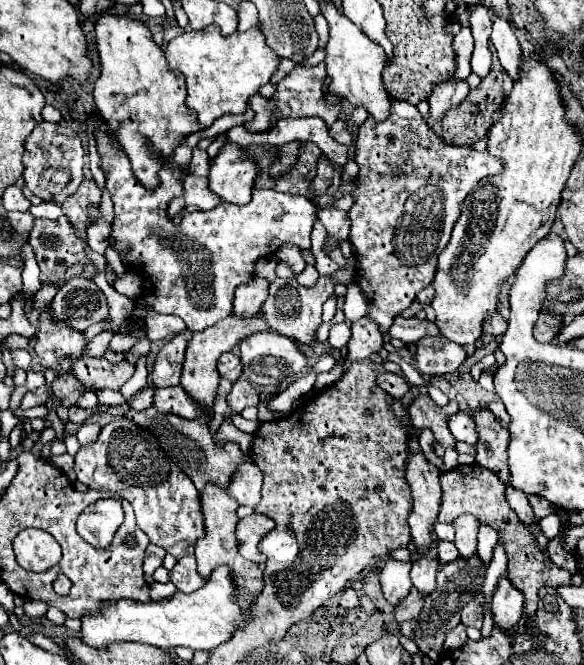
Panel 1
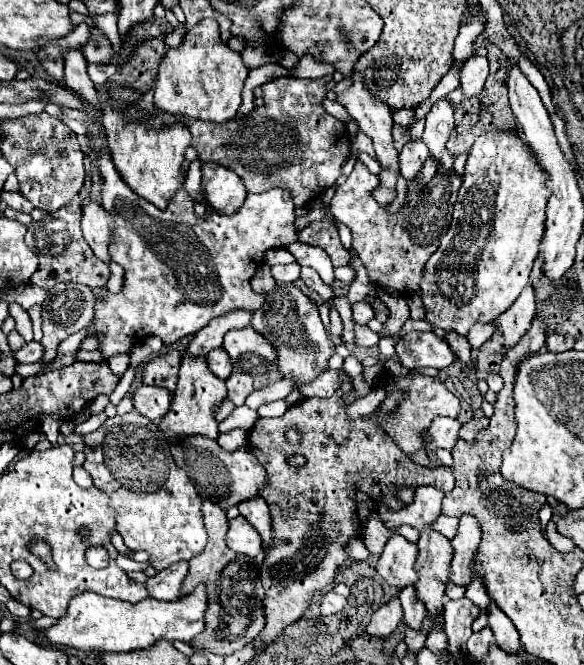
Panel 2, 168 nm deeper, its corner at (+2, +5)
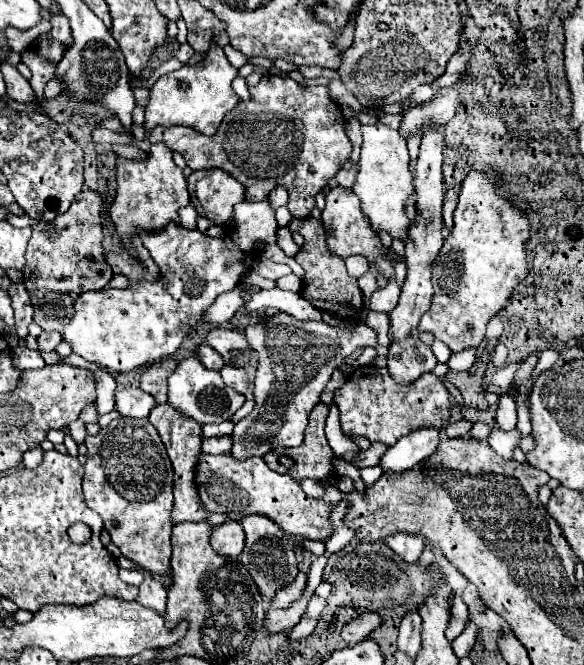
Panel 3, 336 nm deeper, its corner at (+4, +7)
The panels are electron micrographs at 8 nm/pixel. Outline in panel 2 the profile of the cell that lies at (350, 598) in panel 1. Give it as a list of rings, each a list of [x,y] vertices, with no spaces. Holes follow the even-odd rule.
[[[330,590],[322,598],[322,614],[338,614],[338,612],[342,612],[346,602],[348,602],[346,596],[340,596],[340,594]]]

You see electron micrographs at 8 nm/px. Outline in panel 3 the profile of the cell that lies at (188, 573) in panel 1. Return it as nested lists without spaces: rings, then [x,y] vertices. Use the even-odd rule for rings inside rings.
[[[144,574],[144,582],[140,584],[140,594],[136,602],[164,614],[166,612],[166,588],[160,582],[156,582],[152,576]]]

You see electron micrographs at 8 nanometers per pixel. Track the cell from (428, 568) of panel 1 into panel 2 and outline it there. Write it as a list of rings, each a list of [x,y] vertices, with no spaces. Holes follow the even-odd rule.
[[[406,586],[402,592],[400,592],[400,602],[402,602],[402,610],[404,610],[404,620],[410,628],[416,628],[420,630],[420,624],[422,624],[422,618],[426,616],[426,606],[422,606],[422,602],[416,600],[414,596],[414,586]]]

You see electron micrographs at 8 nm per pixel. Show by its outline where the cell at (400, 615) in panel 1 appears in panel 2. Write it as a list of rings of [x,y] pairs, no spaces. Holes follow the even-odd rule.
[[[390,598],[388,602],[384,602],[374,614],[372,614],[372,622],[368,624],[366,632],[370,636],[388,636],[396,630],[396,626],[402,622],[402,608],[398,598]]]

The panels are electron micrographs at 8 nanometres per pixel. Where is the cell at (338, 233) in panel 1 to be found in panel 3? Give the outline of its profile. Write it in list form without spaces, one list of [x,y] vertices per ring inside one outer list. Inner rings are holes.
[[[292,218],[292,222],[288,224],[288,228],[292,232],[300,232],[304,236],[304,248],[300,250],[300,254],[296,254],[296,262],[304,268],[304,280],[302,280],[302,290],[300,294],[318,310],[322,312],[330,312],[334,316],[342,316],[348,320],[356,320],[362,312],[362,292],[358,288],[358,280],[348,276],[344,260],[336,258],[328,252],[326,248],[326,234],[322,228],[322,220],[316,218],[304,218],[304,220],[296,220]]]

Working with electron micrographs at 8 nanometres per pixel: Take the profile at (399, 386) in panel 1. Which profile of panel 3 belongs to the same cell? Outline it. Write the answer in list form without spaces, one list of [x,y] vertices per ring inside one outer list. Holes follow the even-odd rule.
[[[374,365],[356,368],[354,374],[334,390],[334,404],[340,410],[340,426],[346,436],[364,436],[370,442],[382,442],[386,446],[426,426],[444,428],[450,416],[450,394],[438,376],[430,372],[420,376],[414,384],[398,386],[386,367]]]

